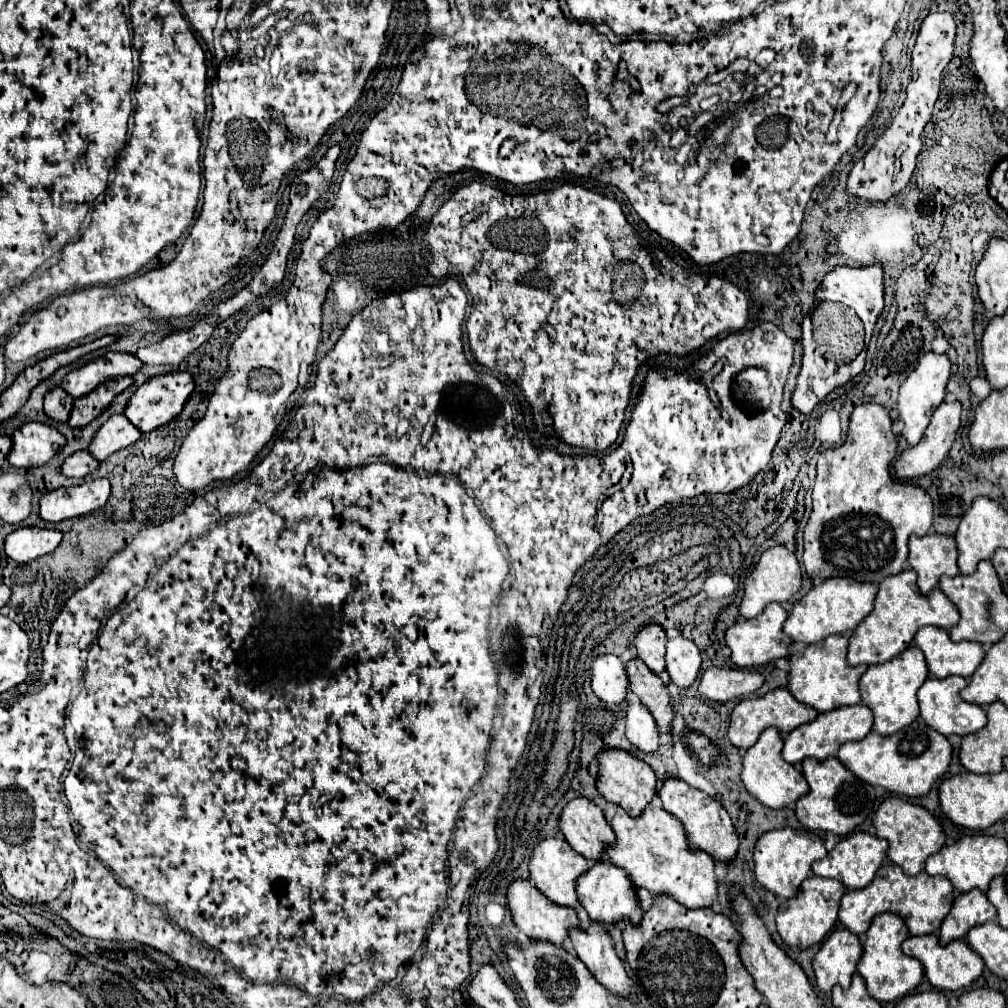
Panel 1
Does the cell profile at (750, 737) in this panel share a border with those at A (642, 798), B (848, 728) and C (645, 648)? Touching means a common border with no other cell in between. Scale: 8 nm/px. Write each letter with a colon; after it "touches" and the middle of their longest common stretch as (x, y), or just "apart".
A: apart
B: touches (801, 724)
C: apart

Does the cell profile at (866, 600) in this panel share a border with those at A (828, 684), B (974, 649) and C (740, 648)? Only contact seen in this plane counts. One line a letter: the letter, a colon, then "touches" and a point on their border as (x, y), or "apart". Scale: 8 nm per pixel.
A: touches (827, 636)
B: apart
C: touches (783, 629)

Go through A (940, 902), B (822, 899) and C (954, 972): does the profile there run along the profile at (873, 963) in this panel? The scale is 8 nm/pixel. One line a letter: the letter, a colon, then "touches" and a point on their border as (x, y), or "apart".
A: touches (895, 914)
B: apart
C: touches (913, 956)

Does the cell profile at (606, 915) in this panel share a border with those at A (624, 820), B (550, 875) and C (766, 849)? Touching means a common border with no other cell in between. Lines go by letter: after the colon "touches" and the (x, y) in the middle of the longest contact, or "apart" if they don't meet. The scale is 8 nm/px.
A: touches (623, 870)
B: touches (577, 879)
C: apart

